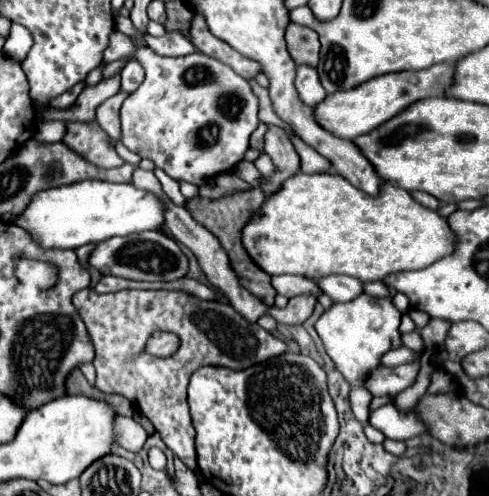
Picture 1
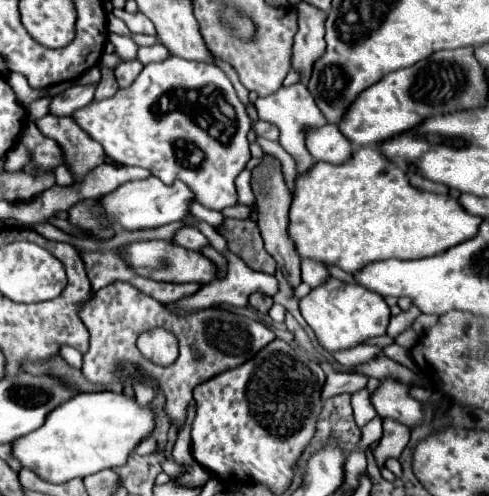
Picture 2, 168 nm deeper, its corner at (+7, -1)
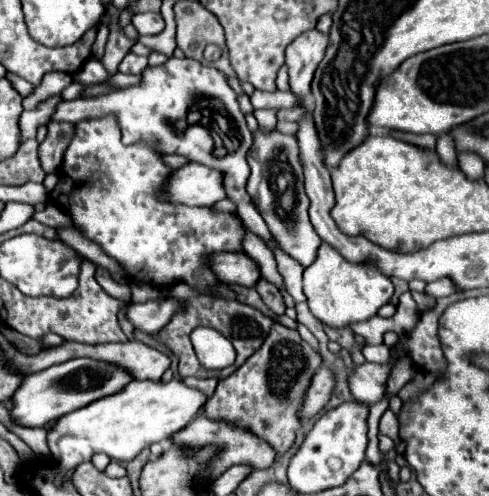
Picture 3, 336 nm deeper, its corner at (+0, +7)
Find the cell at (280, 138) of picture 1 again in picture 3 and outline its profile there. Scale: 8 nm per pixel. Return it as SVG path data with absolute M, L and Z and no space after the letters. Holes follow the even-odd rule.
M110 6L108 12L112 14L114 20L110 24L110 38L108 38L108 44L106 44L106 52L102 56L102 64L108 70L108 74L116 74L118 72L118 64L130 52L130 46L134 42L128 40L122 30L118 30L118 26L116 26L116 22L118 22L118 10L114 6Z

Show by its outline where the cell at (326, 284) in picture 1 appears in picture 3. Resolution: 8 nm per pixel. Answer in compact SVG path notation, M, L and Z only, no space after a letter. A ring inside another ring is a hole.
M258 130L254 134L254 146L248 152L248 164L250 164L250 178L246 184L248 194L252 196L252 204L268 224L272 236L278 240L278 244L292 256L314 256L312 250L308 252L296 252L296 242L314 242L314 248L318 250L320 236L316 236L310 220L308 220L308 196L304 192L304 174L298 162L298 148L294 136L284 136L276 130L262 132Z

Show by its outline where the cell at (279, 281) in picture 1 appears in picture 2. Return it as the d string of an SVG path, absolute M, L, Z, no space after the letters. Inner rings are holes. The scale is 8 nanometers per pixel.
M197 222L193 224L197 226L211 242L213 248L217 248L217 252L221 250L223 256L227 256L227 276L223 280L217 280L217 282L209 282L205 286L201 286L201 290L193 296L187 296L185 300L177 300L173 304L165 304L165 308L169 312L173 312L175 316L189 316L193 312L199 312L199 310L205 310L205 308L215 308L215 306L221 306L221 304L229 304L229 306L235 306L235 308L243 308L248 305L249 294L253 292L263 292L267 296L273 296L277 292L277 280L271 276L271 274L265 274L265 272L255 272L251 270L239 256L233 256L233 252L229 252L227 244L225 244L225 238L221 238L207 222Z

